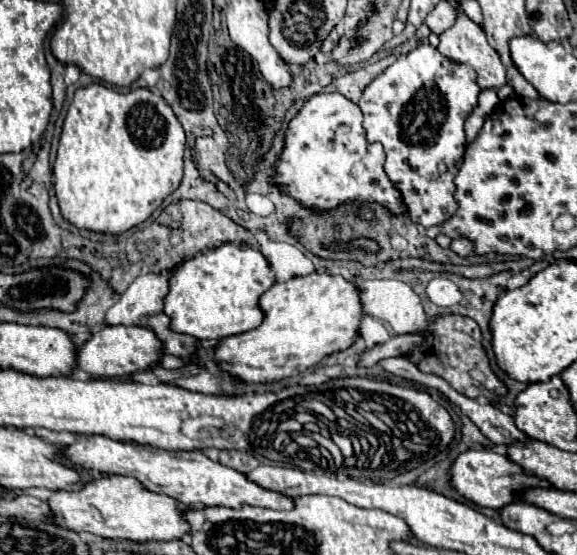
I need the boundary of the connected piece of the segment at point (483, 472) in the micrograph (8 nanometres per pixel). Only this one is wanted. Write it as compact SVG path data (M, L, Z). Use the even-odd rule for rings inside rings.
M473 448L465 454L459 454L451 466L451 476L451 484L461 496L479 506L489 506L495 510L501 510L501 506L507 506L509 502L521 500L513 498L513 490L517 490L517 486L553 486L551 482L545 482L545 478L529 478L529 474L521 474L521 466L513 466L509 458L487 448Z

